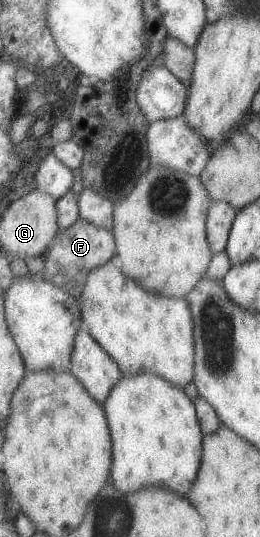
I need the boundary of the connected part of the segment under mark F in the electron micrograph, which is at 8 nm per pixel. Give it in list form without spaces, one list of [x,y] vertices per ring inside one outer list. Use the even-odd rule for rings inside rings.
[[[79,217],[68,230],[62,230],[56,235],[52,247],[44,255],[45,268],[42,275],[79,301],[88,273],[112,259],[116,259],[113,231],[93,225]]]

